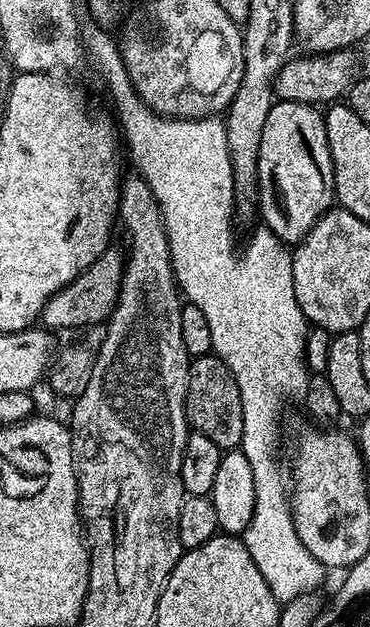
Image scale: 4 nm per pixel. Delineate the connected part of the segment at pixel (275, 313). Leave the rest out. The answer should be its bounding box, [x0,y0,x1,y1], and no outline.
[80,20,324,604]

